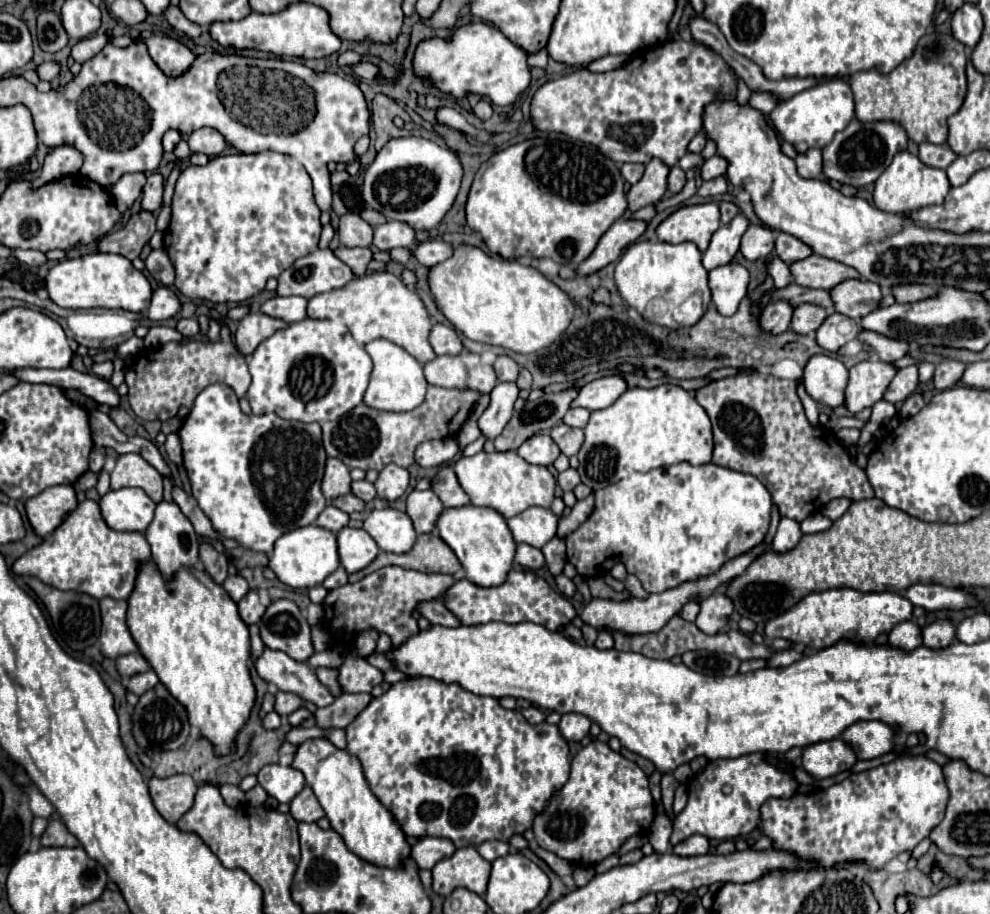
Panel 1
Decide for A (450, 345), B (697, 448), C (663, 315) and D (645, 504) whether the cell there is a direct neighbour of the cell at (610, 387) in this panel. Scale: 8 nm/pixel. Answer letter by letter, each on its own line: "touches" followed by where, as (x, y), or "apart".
A: apart
B: touches (612, 403)
C: apart
D: apart

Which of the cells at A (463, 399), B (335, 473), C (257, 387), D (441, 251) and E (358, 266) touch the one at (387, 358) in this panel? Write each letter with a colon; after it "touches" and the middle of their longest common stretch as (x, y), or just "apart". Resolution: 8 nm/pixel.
A: touches (398, 411)
B: apart
C: touches (370, 371)
D: apart
E: apart

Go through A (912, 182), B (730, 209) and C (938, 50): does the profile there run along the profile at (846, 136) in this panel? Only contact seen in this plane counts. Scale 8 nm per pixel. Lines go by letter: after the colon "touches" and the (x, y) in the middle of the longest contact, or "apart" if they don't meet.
A: touches (888, 165)
B: apart
C: touches (885, 119)

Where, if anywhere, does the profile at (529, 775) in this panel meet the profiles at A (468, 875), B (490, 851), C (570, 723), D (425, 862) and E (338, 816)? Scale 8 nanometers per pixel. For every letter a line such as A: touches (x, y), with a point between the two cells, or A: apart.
A: touches (467, 846)
B: touches (492, 839)
C: touches (563, 735)
D: touches (441, 837)
E: touches (375, 794)

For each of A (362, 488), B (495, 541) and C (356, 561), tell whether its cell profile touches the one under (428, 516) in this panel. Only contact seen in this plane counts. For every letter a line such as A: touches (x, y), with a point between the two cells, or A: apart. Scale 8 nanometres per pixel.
A: apart
B: touches (437, 519)
C: apart

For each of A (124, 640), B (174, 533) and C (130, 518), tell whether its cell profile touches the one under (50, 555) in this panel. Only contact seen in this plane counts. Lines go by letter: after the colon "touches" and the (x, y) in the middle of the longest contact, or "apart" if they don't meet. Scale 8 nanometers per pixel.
A: touches (113, 597)
B: touches (148, 544)
C: touches (111, 527)

